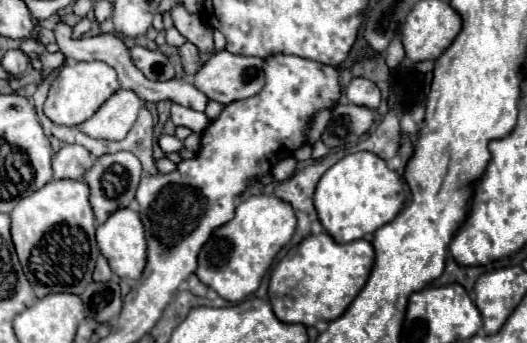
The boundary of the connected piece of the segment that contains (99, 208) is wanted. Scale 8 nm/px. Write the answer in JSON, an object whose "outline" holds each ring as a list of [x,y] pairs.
{"outline":[[[132,152],[104,154],[92,164],[92,168],[86,170],[84,180],[90,186],[90,206],[94,210],[98,224],[106,222],[112,212],[116,212],[118,208],[126,208],[134,200],[140,176],[142,176],[142,166],[140,166],[140,160]]]}

